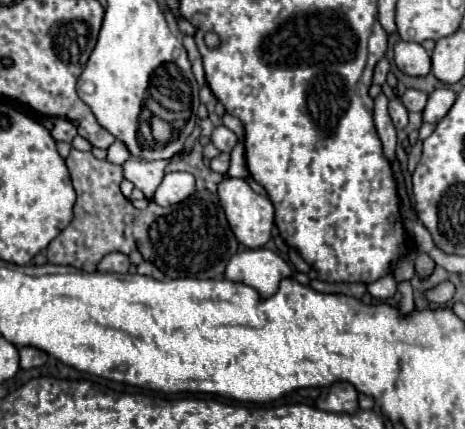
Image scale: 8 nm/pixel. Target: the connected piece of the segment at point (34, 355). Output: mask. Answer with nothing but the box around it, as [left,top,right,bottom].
[20,347,48,369]

